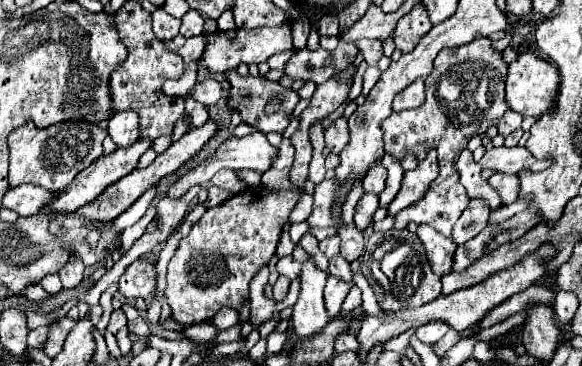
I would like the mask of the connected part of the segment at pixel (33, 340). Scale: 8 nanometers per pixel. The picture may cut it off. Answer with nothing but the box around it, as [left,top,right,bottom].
[27,327,47,347]

